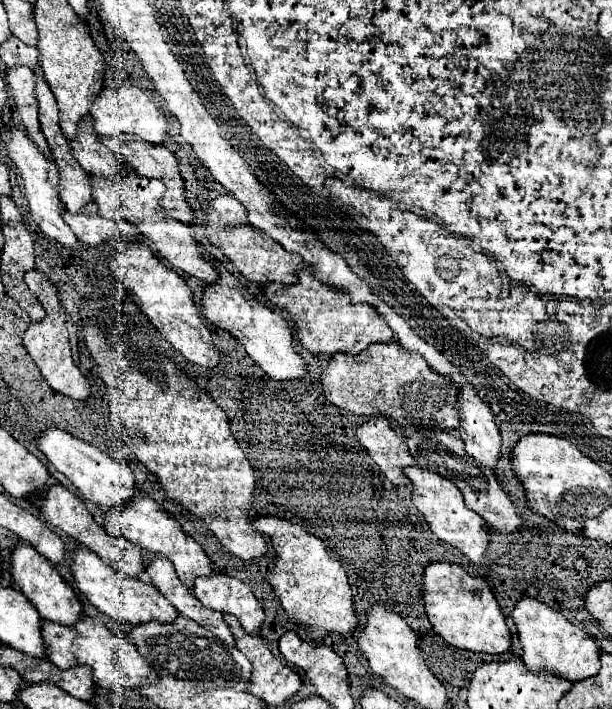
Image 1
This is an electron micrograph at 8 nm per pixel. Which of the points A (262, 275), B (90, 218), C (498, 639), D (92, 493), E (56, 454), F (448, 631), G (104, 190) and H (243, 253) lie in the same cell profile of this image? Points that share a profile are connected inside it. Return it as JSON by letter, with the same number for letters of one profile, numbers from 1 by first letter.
{"A":1,"B":2,"C":3,"D":4,"E":4,"F":3,"G":5,"H":1}

